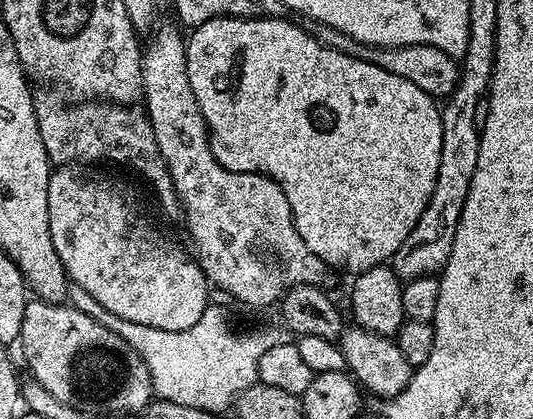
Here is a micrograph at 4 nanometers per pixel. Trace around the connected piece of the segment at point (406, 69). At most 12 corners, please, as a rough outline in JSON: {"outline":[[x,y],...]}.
{"outline":[[319,23],[331,49],[374,63],[431,97],[460,81],[457,58],[429,45],[363,45]]}

